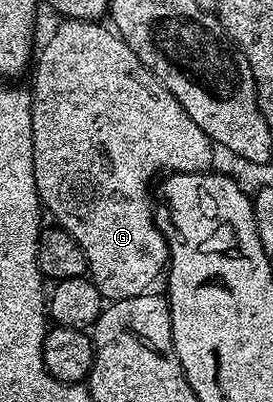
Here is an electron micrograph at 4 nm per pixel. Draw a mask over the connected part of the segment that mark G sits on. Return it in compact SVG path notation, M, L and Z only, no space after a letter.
M63 19L60 25L51 33L51 38L43 45L43 50L38 50L33 61L33 73L35 69L35 82L29 85L31 92L31 118L33 119L33 175L37 183L39 199L44 210L47 209L55 216L54 224L73 235L85 251L87 260L87 273L92 283L101 291L101 295L108 302L121 299L133 299L137 295L148 292L155 280L160 280L167 264L167 240L163 238L156 218L153 216L153 182L160 175L172 173L201 173L212 168L211 160L217 154L216 146L207 138L205 131L189 119L185 107L177 103L177 99L167 88L159 82L153 74L133 55L131 48L125 44L114 28L108 27L99 21L72 21Z

